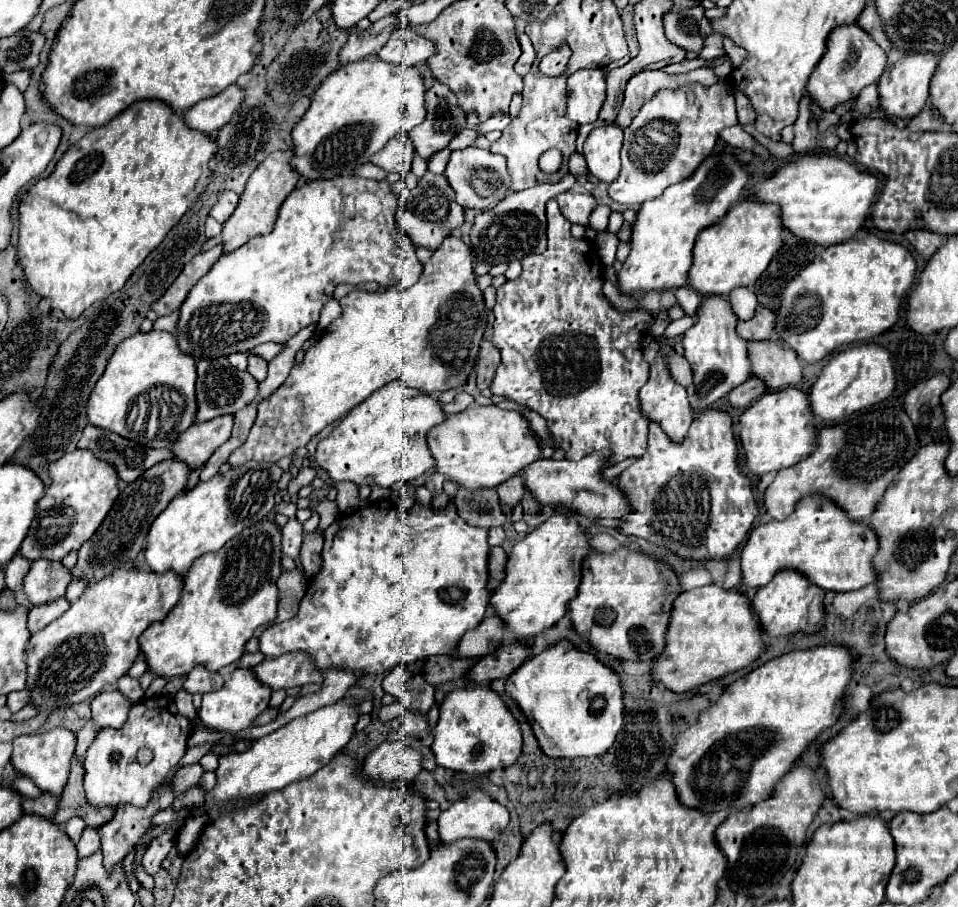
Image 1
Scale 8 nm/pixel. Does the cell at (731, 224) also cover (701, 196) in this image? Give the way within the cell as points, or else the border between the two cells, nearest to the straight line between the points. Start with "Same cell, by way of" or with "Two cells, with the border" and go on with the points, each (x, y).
Two cells, with the border (688, 285), (688, 271), (691, 270), (695, 242), (699, 232), (723, 219), (723, 216), (727, 215), (731, 206), (740, 202), (740, 199), (744, 197)

